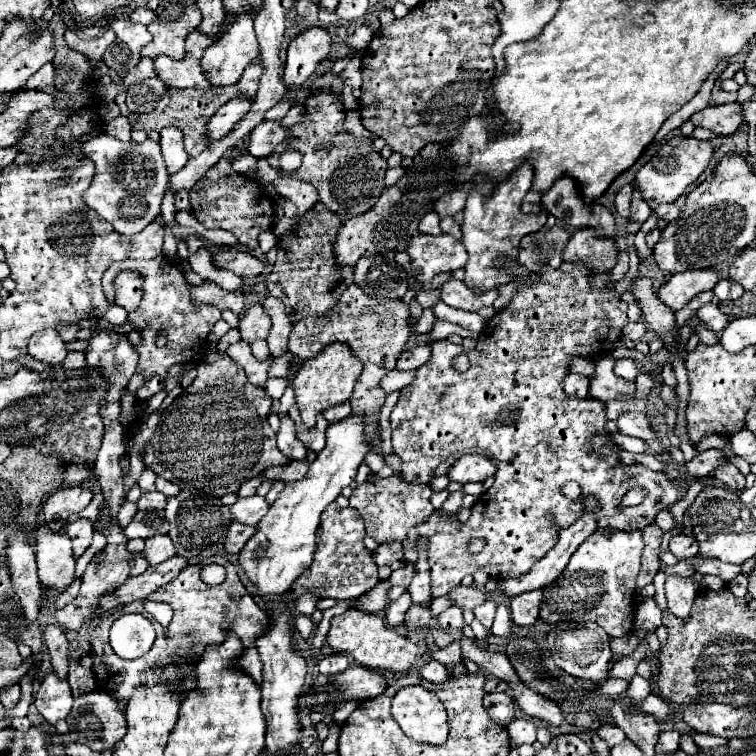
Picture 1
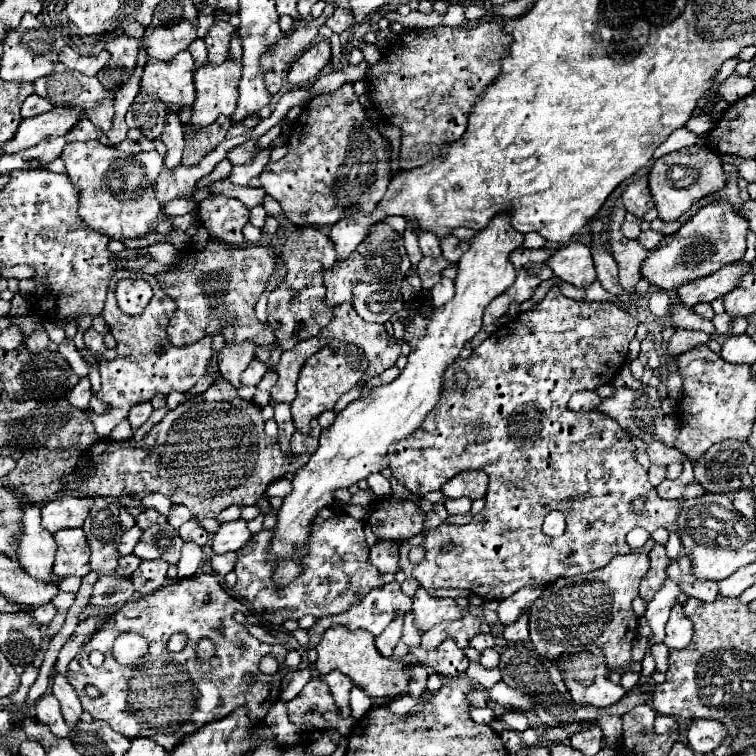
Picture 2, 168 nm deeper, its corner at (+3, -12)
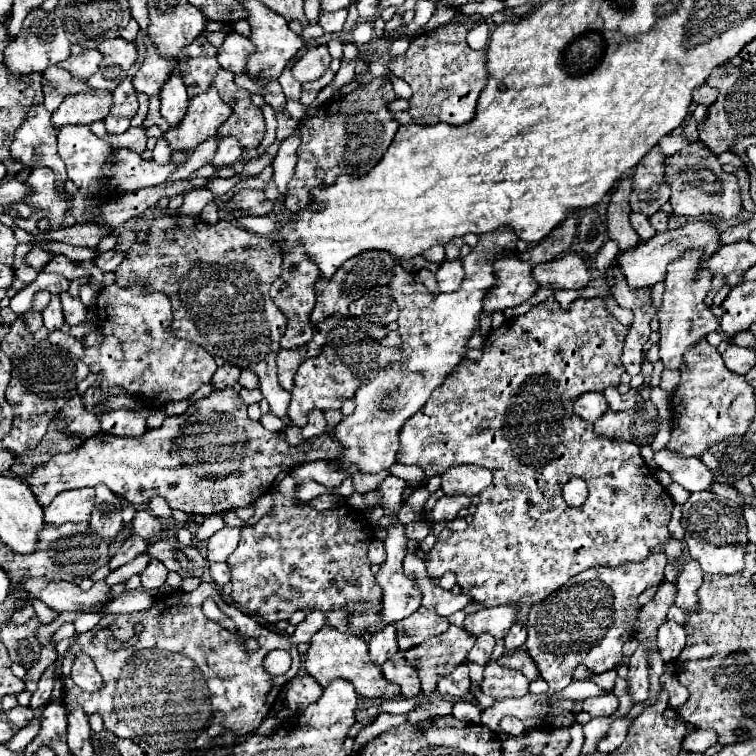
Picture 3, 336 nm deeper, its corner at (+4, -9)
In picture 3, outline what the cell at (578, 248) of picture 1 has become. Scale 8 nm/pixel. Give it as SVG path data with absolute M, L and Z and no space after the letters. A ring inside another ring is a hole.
M561 255L549 263L533 267L533 279L541 287L555 289L583 289L589 283L589 269L579 255Z

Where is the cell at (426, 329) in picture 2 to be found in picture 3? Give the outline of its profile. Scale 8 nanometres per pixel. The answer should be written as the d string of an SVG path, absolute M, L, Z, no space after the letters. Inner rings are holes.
M499 227L497 231L485 233L479 237L479 243L475 249L471 249L471 253L467 257L461 259L463 269L465 269L465 279L461 283L461 287L453 293L439 293L437 297L429 295L426 287L418 279L414 272L405 271L401 265L397 265L393 269L391 275L391 283L389 289L393 291L393 299L399 305L399 319L397 319L397 333L401 337L401 345L399 351L403 353L401 363L391 365L387 371L379 371L377 377L373 381L369 381L367 385L359 387L355 393L355 413L343 417L343 421L333 429L333 435L337 437L337 441L343 445L343 453L339 459L335 459L333 463L337 463L339 467L349 467L349 465L357 465L359 471L363 473L379 473L383 469L389 469L397 457L395 453L399 451L399 429L403 427L403 423L413 417L431 397L431 393L453 373L453 369L459 365L459 361L463 359L465 353L465 345L467 339L471 335L475 335L479 331L479 315L483 311L481 303L485 293L493 287L495 283L495 273L493 273L493 263L499 257L509 257L515 255L517 249L517 237L513 233L511 227Z

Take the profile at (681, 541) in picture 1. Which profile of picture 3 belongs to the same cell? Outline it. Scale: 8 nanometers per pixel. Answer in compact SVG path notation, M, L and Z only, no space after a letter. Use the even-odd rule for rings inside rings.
M687 561L677 577L677 605L679 607L693 607L697 603L695 591L703 583L703 571L699 569L699 563ZM681 601L695 601L695 603L681 603Z

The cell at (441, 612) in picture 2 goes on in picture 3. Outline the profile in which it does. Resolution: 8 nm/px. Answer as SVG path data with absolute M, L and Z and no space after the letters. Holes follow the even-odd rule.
M421 607L405 621L397 621L395 629L397 629L399 651L407 651L439 633L445 633L449 629L449 621L445 617L439 617L437 613Z

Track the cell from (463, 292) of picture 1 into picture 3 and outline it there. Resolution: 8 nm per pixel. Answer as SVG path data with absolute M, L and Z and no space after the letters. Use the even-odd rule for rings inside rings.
M445 261L437 271L437 283L441 291L455 291L463 281L463 267L461 261Z

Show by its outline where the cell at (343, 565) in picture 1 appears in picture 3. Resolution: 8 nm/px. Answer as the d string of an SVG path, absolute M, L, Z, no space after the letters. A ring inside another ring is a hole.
M273 489L271 495L271 513L261 517L257 525L241 529L239 547L227 559L233 575L231 599L241 605L247 615L261 617L267 623L289 619L295 611L335 611L341 607L347 609L347 615L351 617L351 635L365 637L385 629L387 625L379 625L379 601L383 597L383 589L379 589L367 559L367 547L375 537L371 521L351 505L315 511L307 503L295 503L293 499L283 497L277 489Z

